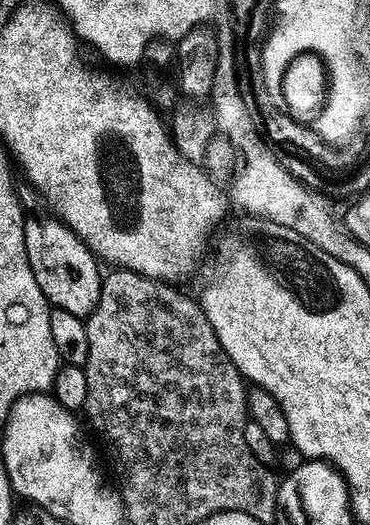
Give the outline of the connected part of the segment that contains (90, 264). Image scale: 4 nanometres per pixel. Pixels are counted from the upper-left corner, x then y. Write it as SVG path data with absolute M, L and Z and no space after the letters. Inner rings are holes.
M28 211L23 218L25 250L29 266L33 270L33 278L37 278L37 286L41 286L41 294L45 294L47 303L52 308L69 310L69 314L86 318L97 306L97 298L103 285L101 271L99 272L100 261L62 218L47 212Z

